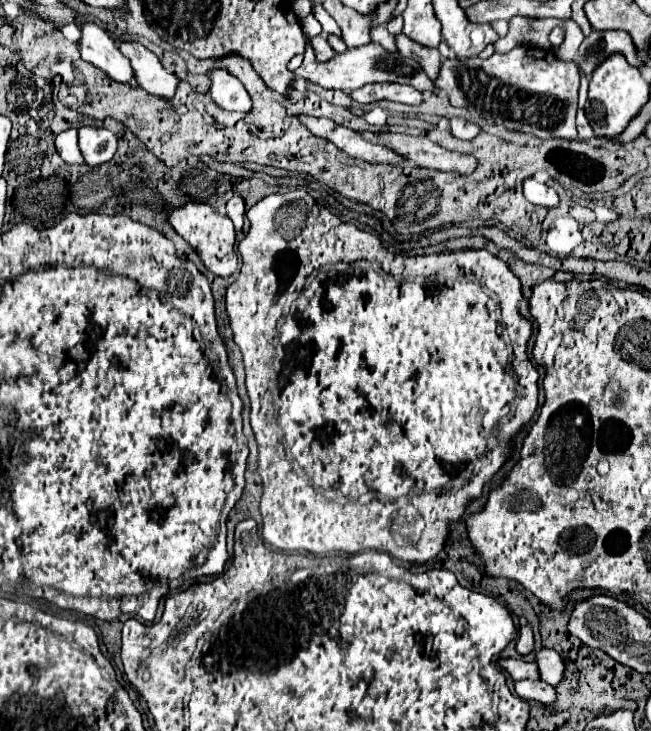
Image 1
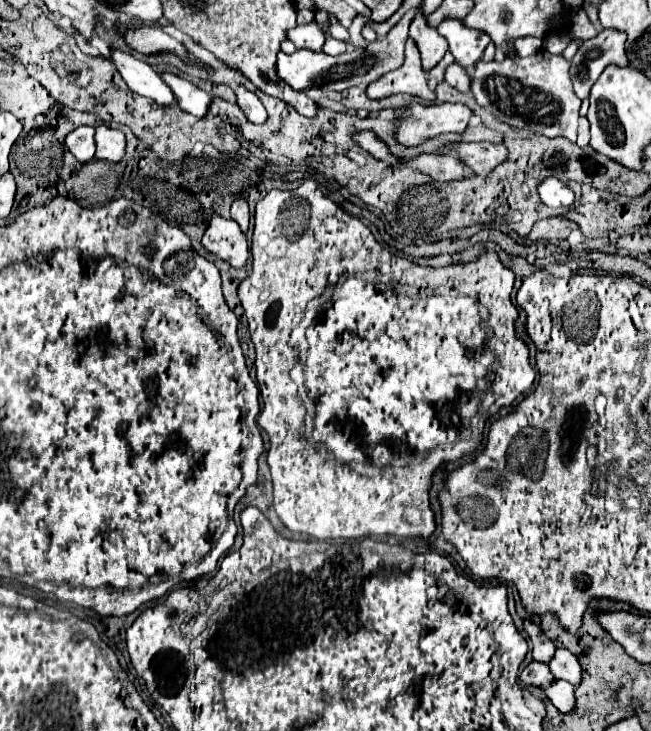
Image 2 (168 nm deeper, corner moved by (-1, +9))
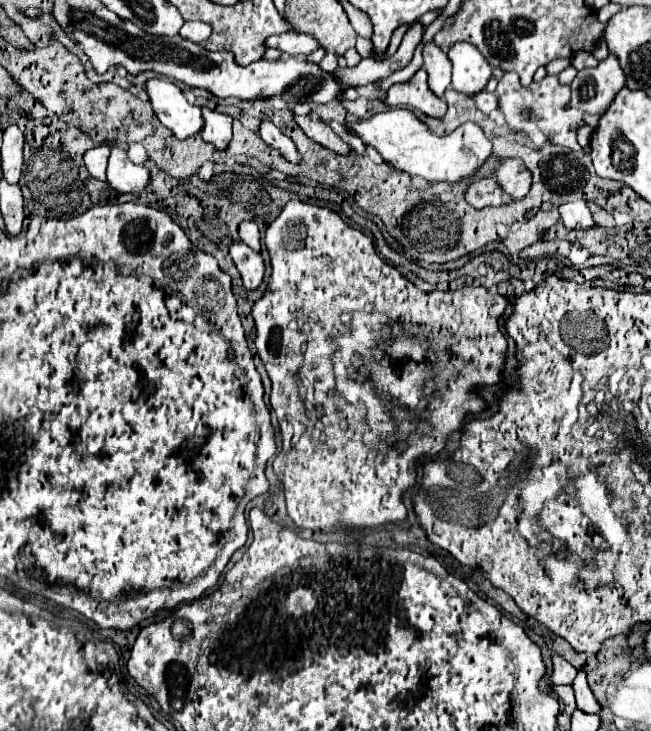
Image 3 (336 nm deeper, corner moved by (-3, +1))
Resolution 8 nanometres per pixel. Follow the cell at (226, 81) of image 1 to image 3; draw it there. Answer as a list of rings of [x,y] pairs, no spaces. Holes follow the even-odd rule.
[[[262,121],[260,125],[260,137],[264,139],[264,143],[268,143],[272,149],[280,151],[280,155],[290,161],[290,163],[302,163],[302,155],[298,153],[294,141],[290,137],[286,137],[274,123],[270,121]]]

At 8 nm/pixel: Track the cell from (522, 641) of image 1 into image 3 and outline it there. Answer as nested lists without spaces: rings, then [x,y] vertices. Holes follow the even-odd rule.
[[[560,655],[552,657],[552,673],[550,673],[550,677],[552,677],[552,681],[556,685],[572,685],[572,679],[576,677],[576,673],[578,671],[566,659],[562,659]]]

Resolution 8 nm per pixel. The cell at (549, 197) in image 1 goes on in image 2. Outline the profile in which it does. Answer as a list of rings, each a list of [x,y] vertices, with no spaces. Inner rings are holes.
[[[546,177],[538,183],[538,195],[548,207],[568,207],[576,201],[572,189],[554,177]]]

